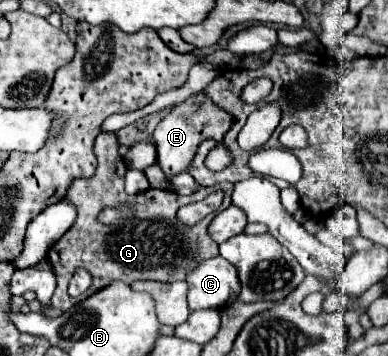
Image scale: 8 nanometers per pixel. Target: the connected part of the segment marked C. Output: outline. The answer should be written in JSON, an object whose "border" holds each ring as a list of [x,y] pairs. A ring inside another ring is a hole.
{"border":[[[222,256],[202,260],[186,276],[186,282],[190,310],[230,306],[238,298],[240,290],[236,268]]]}

